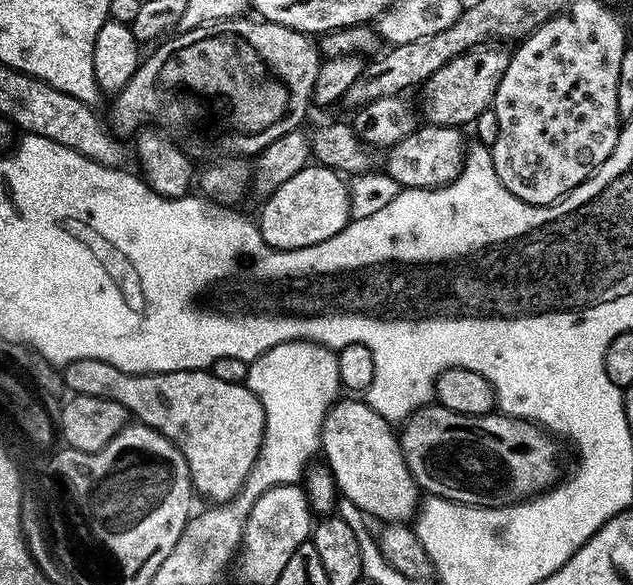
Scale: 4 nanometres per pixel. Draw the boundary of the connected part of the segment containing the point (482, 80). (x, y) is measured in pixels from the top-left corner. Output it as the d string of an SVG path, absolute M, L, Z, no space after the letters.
M484 44L449 60L445 68L437 68L421 87L423 114L427 117L424 119L432 126L470 127L481 112L492 109L497 84L501 84L501 76L505 76L510 59L510 53L502 45Z

